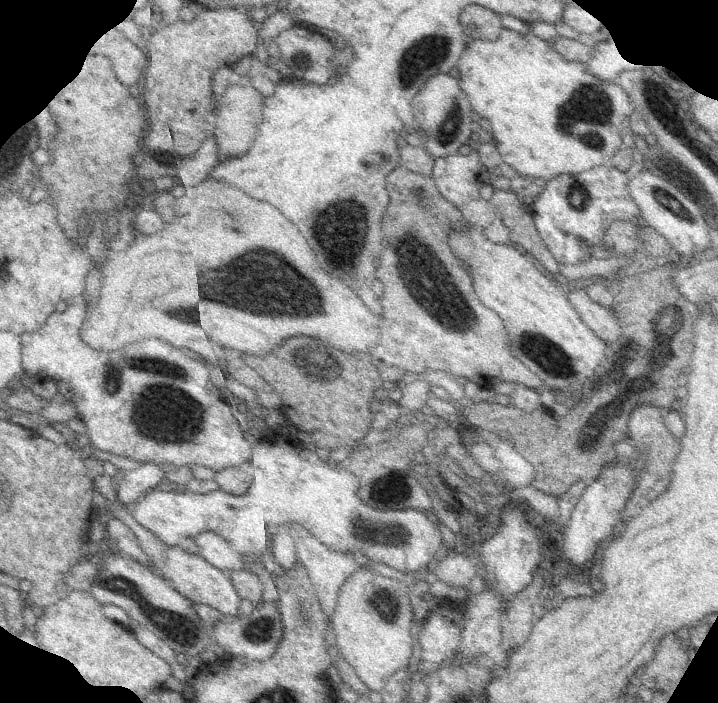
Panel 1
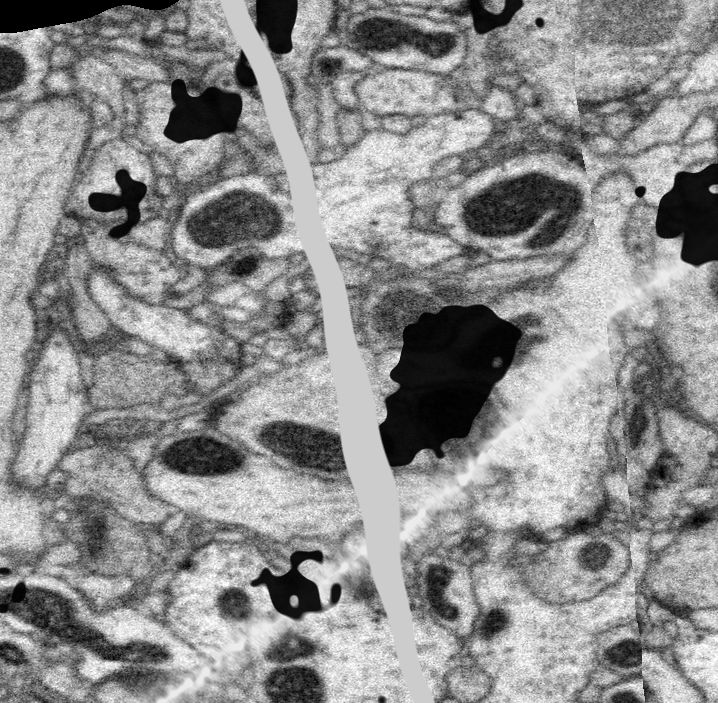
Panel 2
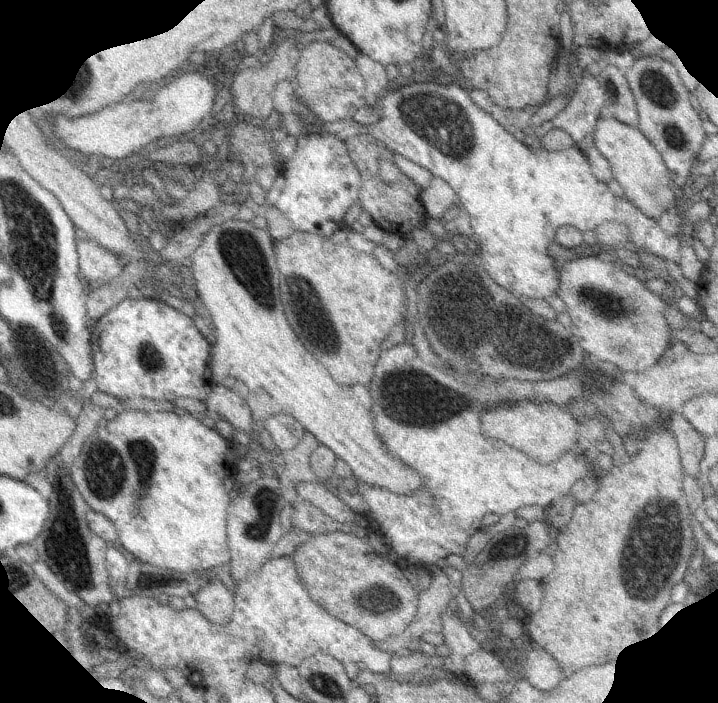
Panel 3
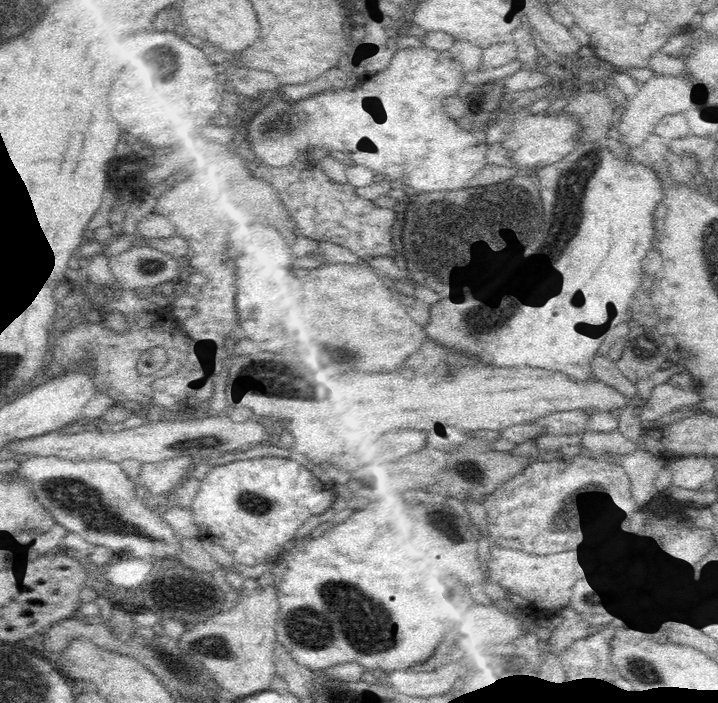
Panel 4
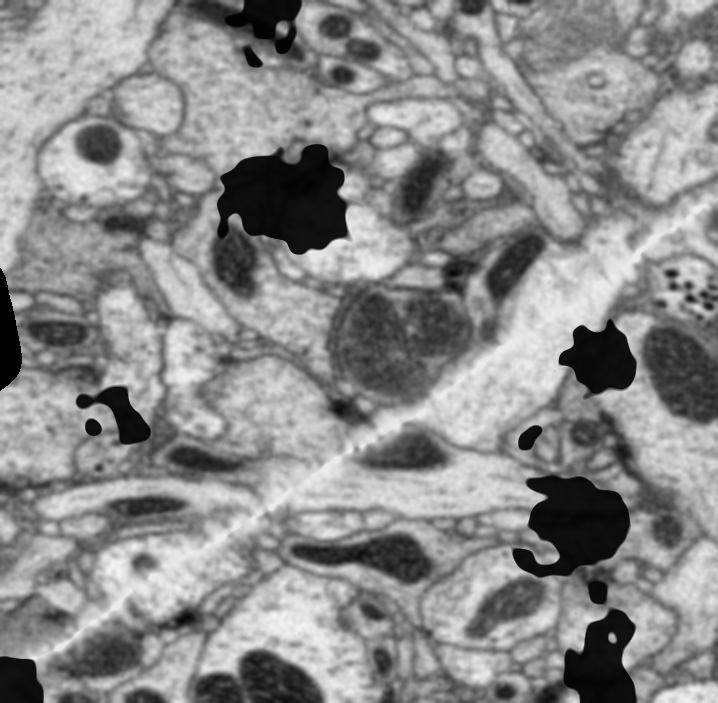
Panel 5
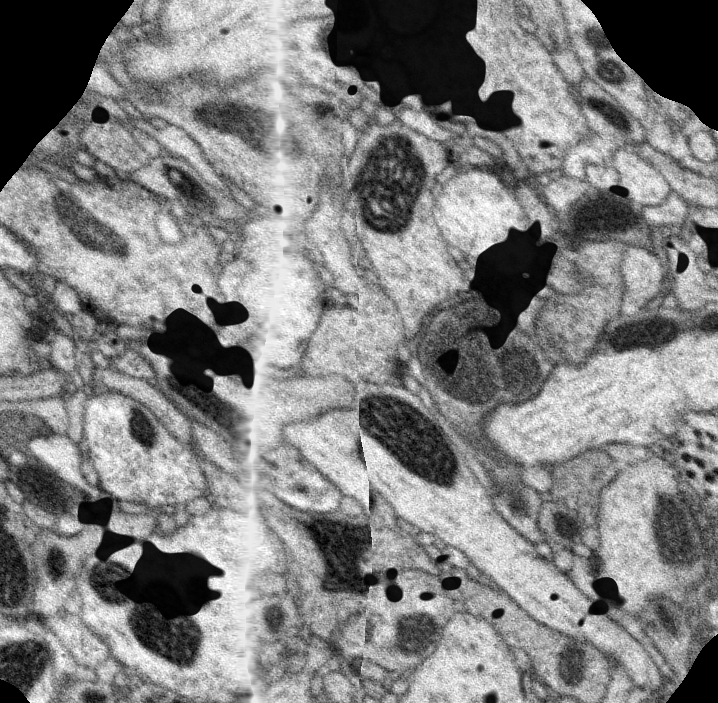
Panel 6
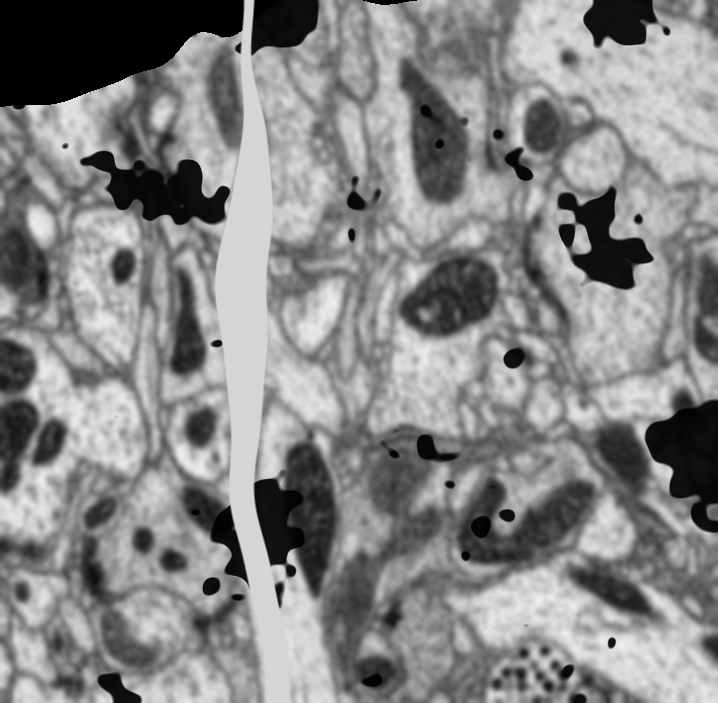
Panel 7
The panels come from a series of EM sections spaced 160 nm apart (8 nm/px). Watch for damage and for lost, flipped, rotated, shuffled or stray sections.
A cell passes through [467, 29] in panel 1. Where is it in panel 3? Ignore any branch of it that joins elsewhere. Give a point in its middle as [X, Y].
[213, 601]

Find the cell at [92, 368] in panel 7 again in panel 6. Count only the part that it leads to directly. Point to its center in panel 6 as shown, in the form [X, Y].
[57, 559]

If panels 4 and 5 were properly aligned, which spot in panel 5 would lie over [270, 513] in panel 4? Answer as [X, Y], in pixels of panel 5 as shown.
[186, 573]

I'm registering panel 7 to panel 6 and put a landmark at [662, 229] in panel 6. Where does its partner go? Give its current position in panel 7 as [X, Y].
[653, 503]

